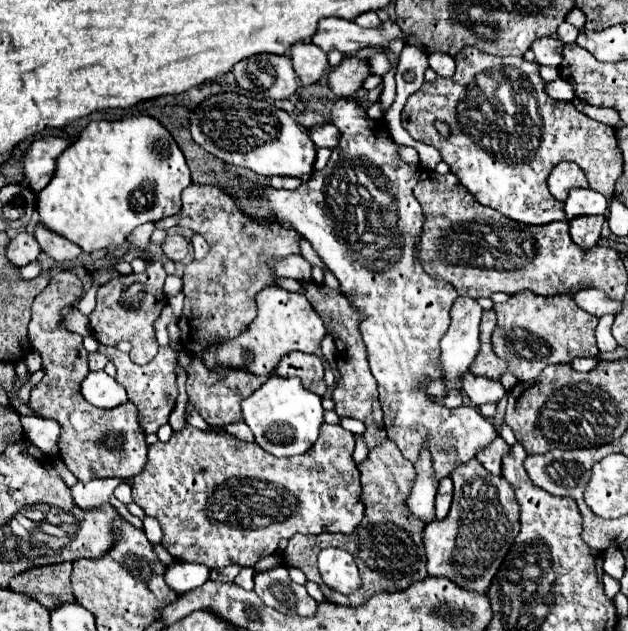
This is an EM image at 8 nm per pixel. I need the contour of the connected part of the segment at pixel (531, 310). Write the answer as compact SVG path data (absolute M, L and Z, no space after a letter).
M526 290L494 306L498 322L492 332L492 348L498 358L508 362L508 370L522 382L536 378L548 364L566 364L574 358L592 358L598 354L594 338L598 318L580 310L572 296L572 292L566 292L546 298Z

